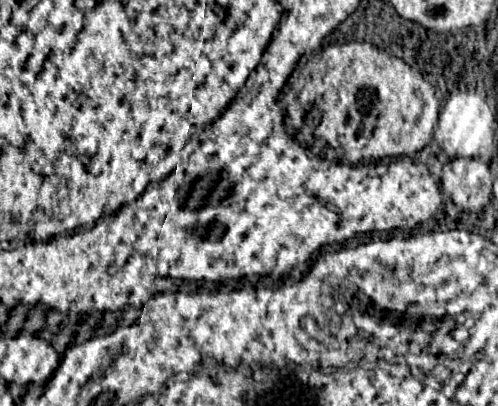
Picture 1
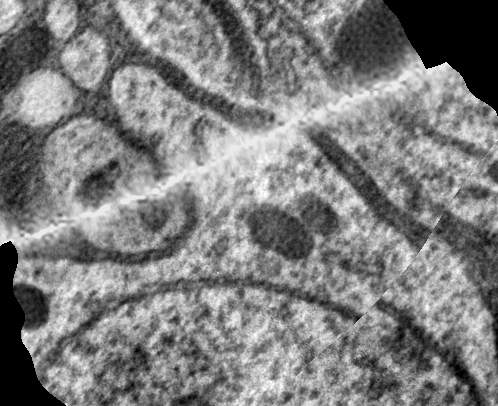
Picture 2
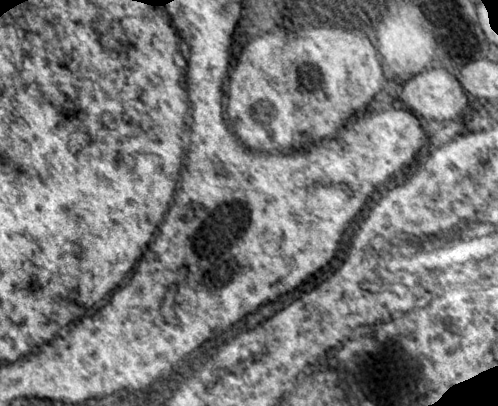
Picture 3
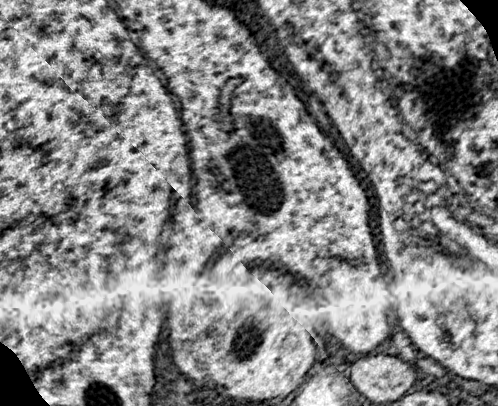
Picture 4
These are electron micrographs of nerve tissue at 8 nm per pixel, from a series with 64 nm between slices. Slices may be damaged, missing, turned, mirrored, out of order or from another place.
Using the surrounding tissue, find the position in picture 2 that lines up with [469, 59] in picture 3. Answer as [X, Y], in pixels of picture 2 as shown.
[45, 32]

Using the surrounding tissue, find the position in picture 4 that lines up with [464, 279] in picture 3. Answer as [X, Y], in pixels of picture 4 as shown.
[487, 221]

